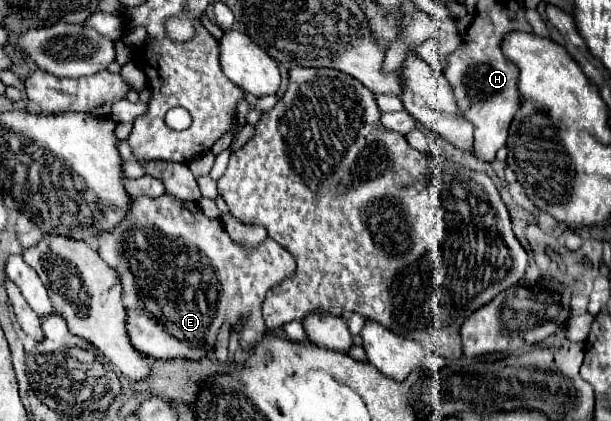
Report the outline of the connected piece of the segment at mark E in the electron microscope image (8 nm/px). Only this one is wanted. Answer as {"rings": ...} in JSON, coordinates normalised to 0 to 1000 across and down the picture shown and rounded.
{"rings":[[[268,461],[262,470],[219,470],[209,518],[177,556],[164,556],[164,608],[177,632],[196,646],[203,665],[203,727],[209,727],[209,793],[223,831],[262,855],[327,855],[340,831],[354,827],[357,784],[373,770],[376,789],[399,760],[393,784],[393,822],[412,831],[432,798],[435,770],[429,760],[429,713],[435,694],[481,656],[484,618],[471,594],[435,565],[419,589],[403,594],[386,580],[367,546],[360,523],[334,513],[321,480],[301,480],[288,466]]]}

